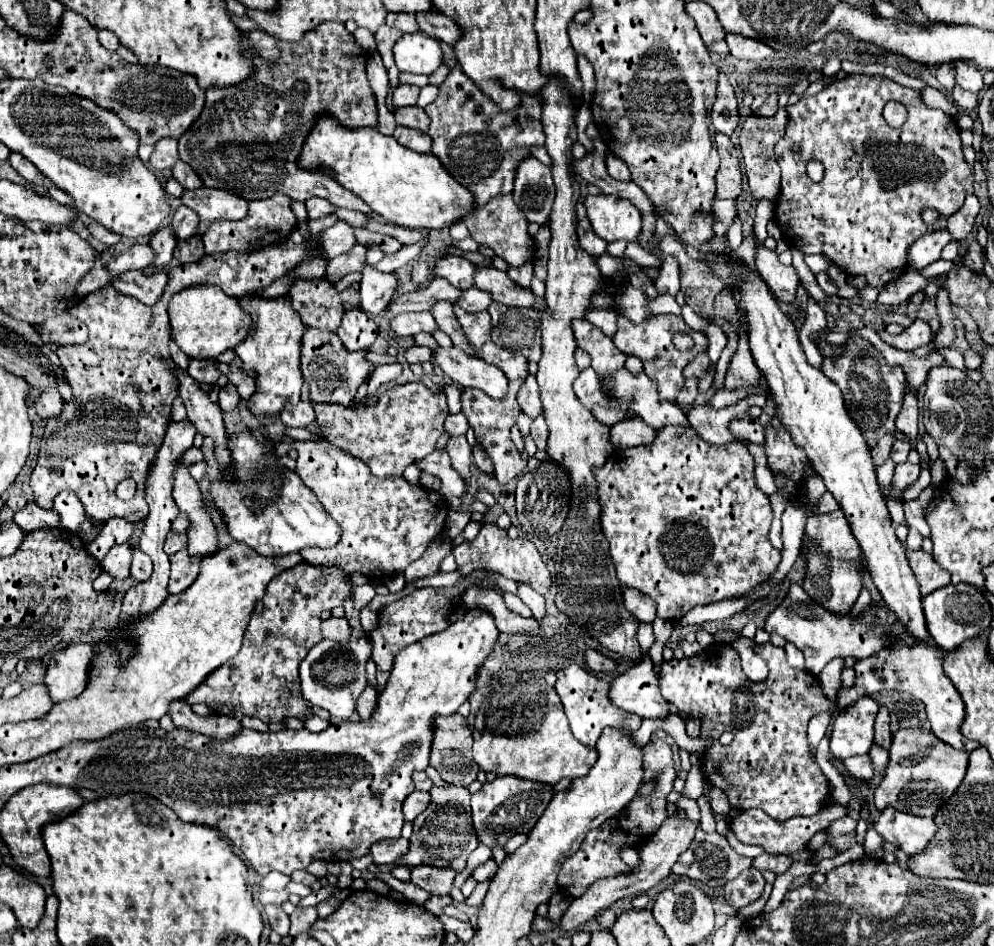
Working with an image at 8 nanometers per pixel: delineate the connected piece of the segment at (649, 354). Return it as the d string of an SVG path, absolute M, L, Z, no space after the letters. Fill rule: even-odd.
M617 315L617 333L613 335L613 343L625 355L635 355L637 359L641 359L647 377L657 383L657 393L659 393L661 401L675 401L677 393L685 385L685 377L683 377L685 365L691 361L691 357L695 357L697 353L707 351L707 347L709 347L709 339L703 333L689 329L685 325L685 321L681 317L675 317L675 315L653 315L653 317L645 317L643 323L631 323L627 317ZM677 331L689 333L691 339L695 341L695 345L687 353L679 353L679 351L671 349L673 355L669 355L671 339L673 339L673 333L677 333Z

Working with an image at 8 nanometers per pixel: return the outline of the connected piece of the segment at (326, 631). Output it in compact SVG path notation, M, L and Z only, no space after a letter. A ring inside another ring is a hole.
M329 617L321 623L321 633L325 639L333 641L349 641L351 637L351 625L347 617Z

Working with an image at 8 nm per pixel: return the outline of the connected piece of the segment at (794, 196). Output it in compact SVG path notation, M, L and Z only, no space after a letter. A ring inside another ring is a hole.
M849 75L849 77L843 77L843 79L837 79L833 81L831 85L827 85L823 91L819 91L817 95L813 97L803 97L799 99L795 105L789 105L789 129L785 131L785 137L781 137L781 141L775 145L775 157L777 157L777 163L781 167L781 193L775 201L775 223L779 225L779 229L783 231L783 239L803 251L803 253L823 253L833 265L837 265L845 275L849 277L855 277L855 275L863 275L867 279L867 285L875 287L875 289L885 289L885 285L889 281L895 281L899 279L901 273L905 273L905 269L909 267L909 261L907 261L907 251L909 247L919 239L923 237L925 233L931 233L931 231L943 231L947 227L947 217L951 217L953 213L957 213L961 207L963 207L963 201L967 195L973 193L973 185L975 185L975 173L973 173L973 167L967 165L965 157L963 157L963 151L961 151L961 139L959 139L959 127L955 123L955 119L939 109L929 109L923 101L921 101L921 95L919 91L913 91L913 89L907 89L907 87L901 87L897 85L895 81L887 79L887 77L879 77L879 75ZM889 101L901 101L907 111L909 111L909 119L903 123L903 127L895 129L895 127L889 127L887 121L883 119L883 107L885 103ZM793 145L799 145L799 151L793 151ZM811 159L817 159L823 163L825 167L825 177L819 181L819 183L813 183L805 171L807 163ZM923 207L931 207L931 209L937 209L941 213L941 219L933 225L925 225L923 219L921 219L921 209Z

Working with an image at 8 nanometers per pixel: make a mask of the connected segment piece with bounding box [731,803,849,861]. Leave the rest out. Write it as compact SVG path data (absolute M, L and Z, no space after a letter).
M833 803L833 805L829 805L829 809L825 809L825 813L817 813L813 817L791 817L789 821L779 823L779 821L773 821L769 815L761 813L761 809L749 809L737 817L731 817L731 829L733 829L735 837L745 845L761 845L769 853L783 853L783 855L791 855L795 861L809 861L811 853L805 851L807 841L815 833L827 829L833 821L841 819L843 813L849 813L849 809L839 803Z

